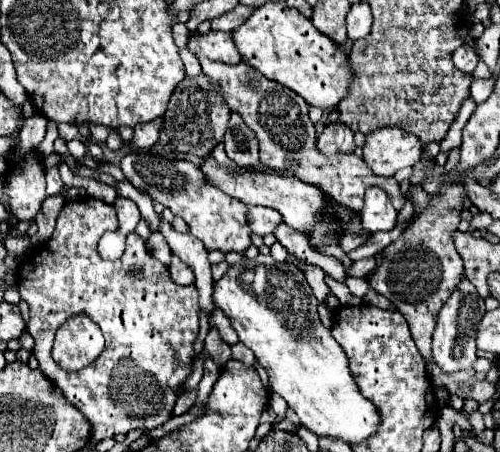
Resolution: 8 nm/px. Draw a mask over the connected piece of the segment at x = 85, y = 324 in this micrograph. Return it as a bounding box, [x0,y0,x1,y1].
[52,314,104,371]

